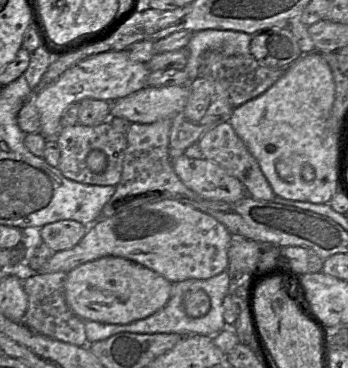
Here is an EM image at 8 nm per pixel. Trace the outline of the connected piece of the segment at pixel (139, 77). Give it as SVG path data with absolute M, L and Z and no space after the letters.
M109 51L93 55L66 70L54 83L33 96L33 103L40 116L40 133L46 138L54 138L61 130L61 118L72 103L80 103L90 98L114 102L147 87L151 71L146 63L127 58L122 51Z

